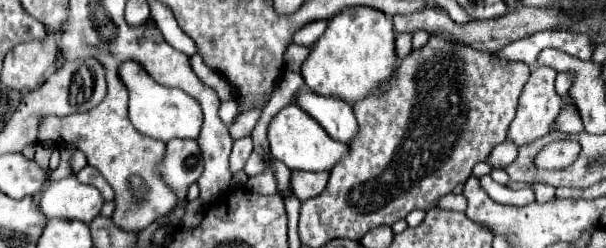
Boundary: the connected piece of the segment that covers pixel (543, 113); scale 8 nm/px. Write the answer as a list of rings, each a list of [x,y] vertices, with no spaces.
[[[542,65],[532,67],[530,79],[524,85],[522,95],[520,95],[520,105],[518,105],[516,117],[514,117],[514,121],[512,121],[512,125],[508,129],[508,139],[512,139],[518,147],[522,147],[522,145],[546,135],[546,133],[552,133],[554,131],[554,121],[560,115],[562,107],[564,105],[574,105],[570,95],[558,95],[556,93],[554,79],[556,79],[556,71],[554,69],[542,67]]]

